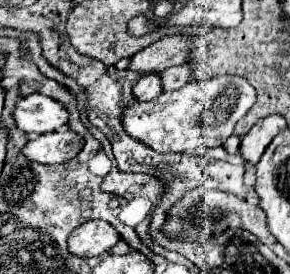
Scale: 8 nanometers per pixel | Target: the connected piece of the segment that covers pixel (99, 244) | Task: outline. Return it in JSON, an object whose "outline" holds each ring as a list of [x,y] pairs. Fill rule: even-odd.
{"outline":[[[91,220],[69,234],[69,250],[81,258],[109,252],[121,240],[119,232],[105,220]]]}

